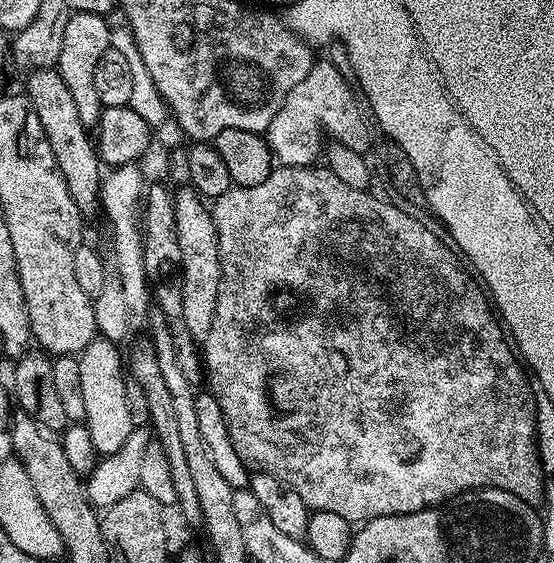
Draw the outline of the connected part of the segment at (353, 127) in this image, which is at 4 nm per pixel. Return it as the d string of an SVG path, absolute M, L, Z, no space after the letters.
M328 60L314 61L307 76L303 76L303 80L299 80L299 84L295 84L287 92L281 111L264 132L263 137L268 142L274 159L283 166L314 165L316 158L313 157L316 154L318 157L323 146L321 130L326 134L326 139L338 142L349 150L368 151L371 141L369 142L369 126L365 123L366 111L359 98L357 103L356 97L358 95L354 87L349 86L343 76L339 76L339 72Z

